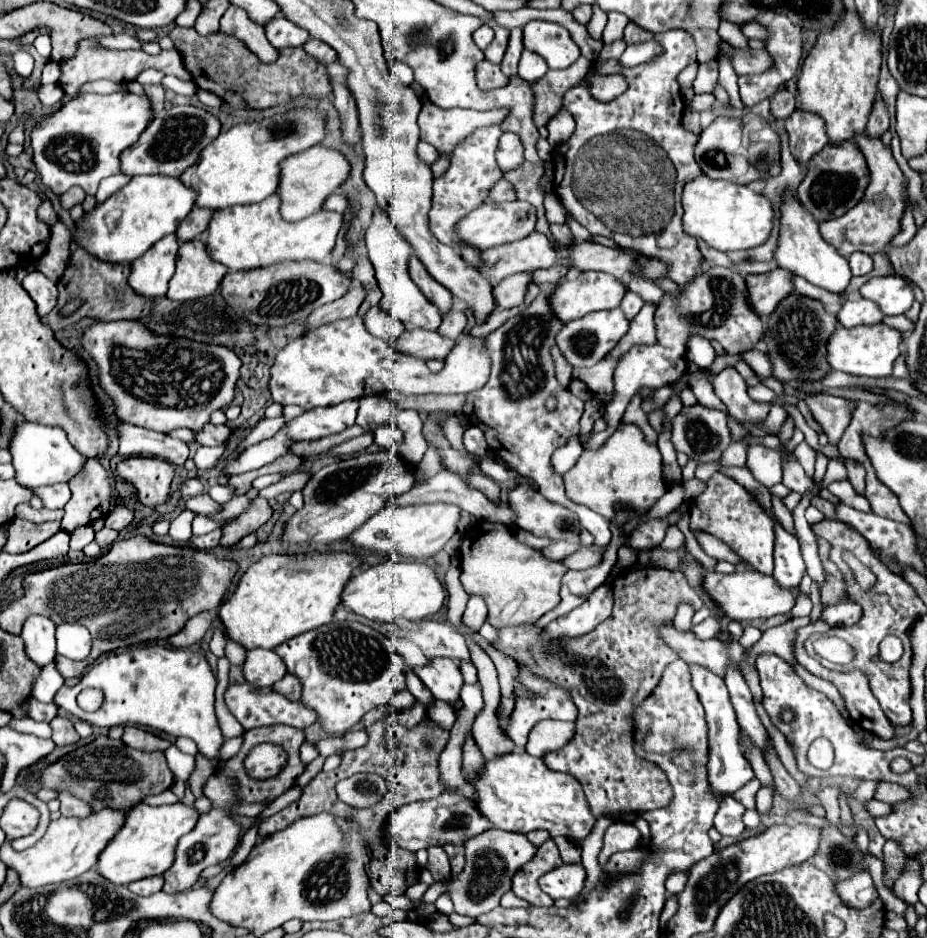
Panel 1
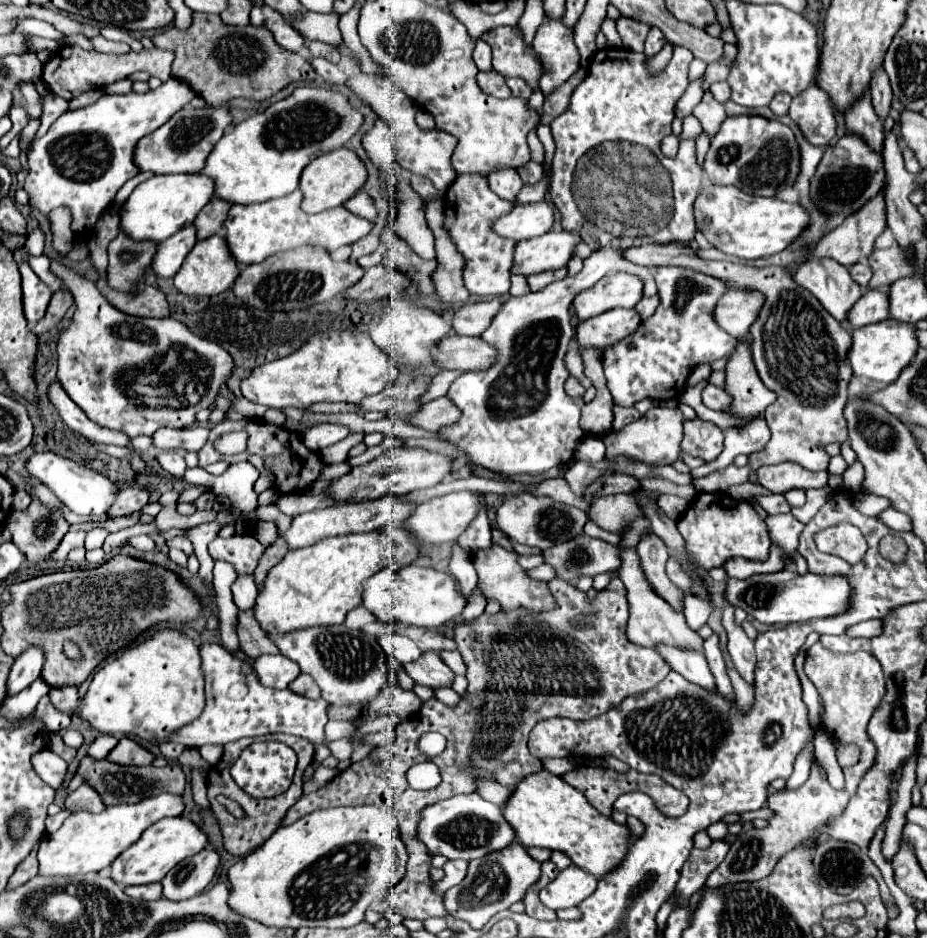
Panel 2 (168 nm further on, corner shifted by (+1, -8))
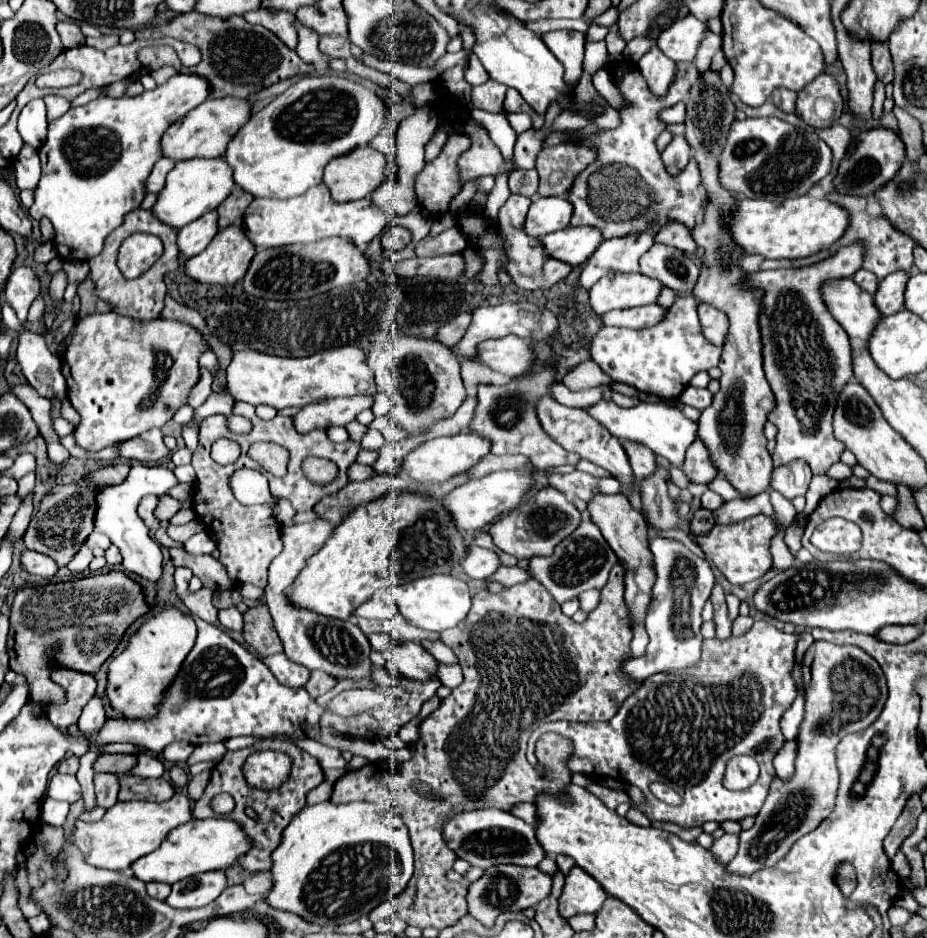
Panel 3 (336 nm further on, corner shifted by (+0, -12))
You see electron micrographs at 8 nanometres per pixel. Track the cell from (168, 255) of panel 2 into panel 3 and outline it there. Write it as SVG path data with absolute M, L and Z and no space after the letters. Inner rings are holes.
M207 211L203 217L199 217L199 219L191 221L189 225L181 227L179 237L177 237L179 251L185 257L201 253L211 243L211 239L215 237L217 231L219 231L217 211Z

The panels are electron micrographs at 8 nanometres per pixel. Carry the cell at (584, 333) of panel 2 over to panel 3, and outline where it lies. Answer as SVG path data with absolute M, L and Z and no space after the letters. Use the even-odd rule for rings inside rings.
M643 305L643 307L631 307L623 311L609 311L603 315L605 325L617 325L617 327L629 327L629 329L643 329L653 327L665 317L667 309L661 305Z

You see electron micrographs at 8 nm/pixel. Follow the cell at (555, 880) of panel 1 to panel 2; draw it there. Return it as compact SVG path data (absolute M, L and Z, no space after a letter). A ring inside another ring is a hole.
M570 865L540 891L540 901L554 911L562 907L576 907L582 899L594 893L596 881L598 879L594 875Z

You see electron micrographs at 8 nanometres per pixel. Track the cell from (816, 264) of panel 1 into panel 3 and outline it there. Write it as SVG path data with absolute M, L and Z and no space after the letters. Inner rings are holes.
M853 279L829 281L823 287L823 299L833 311L833 317L847 331L854 351L865 346L873 329L881 321L879 309L875 307L873 295L861 291Z

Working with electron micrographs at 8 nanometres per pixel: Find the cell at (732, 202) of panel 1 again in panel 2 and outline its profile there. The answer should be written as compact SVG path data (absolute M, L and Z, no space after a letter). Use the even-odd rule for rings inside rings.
M706 185L702 189L702 193L694 201L694 217L698 231L704 233L704 237L710 241L712 247L740 259L760 259L776 255L782 249L786 249L808 225L808 213L798 203L784 203L776 197L754 197L740 191L738 187L718 187L718 185Z

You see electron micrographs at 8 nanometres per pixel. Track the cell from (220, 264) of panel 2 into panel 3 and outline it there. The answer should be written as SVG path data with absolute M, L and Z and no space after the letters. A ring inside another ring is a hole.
M229 225L225 229L221 229L213 241L207 245L205 251L201 251L199 255L191 257L185 265L187 269L187 275L201 281L201 283L219 283L219 285L233 285L237 283L239 279L243 279L243 275L247 273L249 269L249 263L253 259L253 255L257 253L255 249L255 243L249 241L247 233L245 233L245 227L243 225Z

